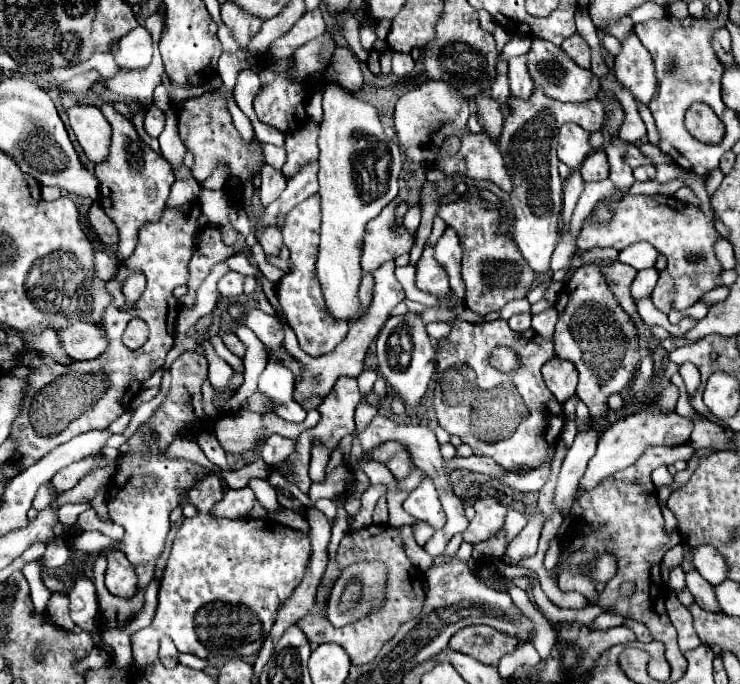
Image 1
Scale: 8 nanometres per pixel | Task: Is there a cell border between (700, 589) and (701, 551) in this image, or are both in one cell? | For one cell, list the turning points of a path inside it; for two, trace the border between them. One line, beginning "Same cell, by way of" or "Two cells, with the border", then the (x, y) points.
Two cells, with the border (695, 569), (709, 583), (711, 583), (711, 585), (714, 586)

